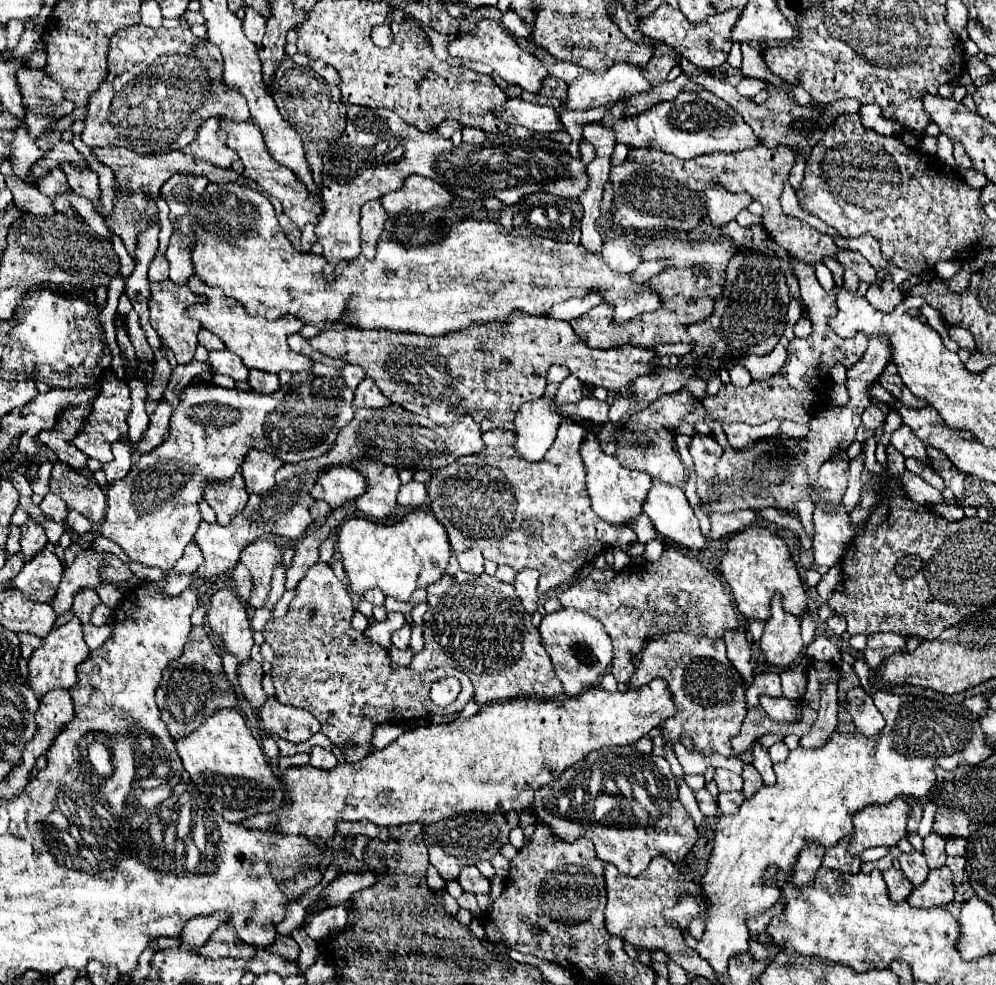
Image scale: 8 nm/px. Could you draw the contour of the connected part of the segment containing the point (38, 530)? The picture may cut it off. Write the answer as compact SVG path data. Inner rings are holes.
M28 520L24 526L20 526L22 538L20 538L20 552L24 554L24 562L30 562L48 542L44 528L38 524L38 520Z

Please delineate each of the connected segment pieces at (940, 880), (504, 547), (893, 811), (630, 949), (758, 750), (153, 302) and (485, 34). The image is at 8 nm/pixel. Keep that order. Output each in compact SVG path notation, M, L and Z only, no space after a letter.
M942 866L930 870L926 882L914 888L914 892L908 896L908 902L914 908L932 908L932 906L946 906L952 898L954 898L952 872L948 866Z
M572 418L562 420L550 452L540 462L530 464L524 462L512 448L514 434L510 430L496 428L482 436L486 444L484 452L458 458L454 464L436 470L432 480L426 484L426 490L430 496L430 510L446 528L452 550L464 552L468 548L480 548L486 560L506 564L516 572L524 568L536 568L540 572L538 592L546 594L558 588L566 589L577 582L578 572L592 564L596 556L608 548L630 548L636 542L634 530L630 526L606 524L590 508L584 464L578 452L584 436L584 422Z
M894 798L884 806L866 806L856 812L854 838L848 852L862 854L874 846L896 846L896 842L906 836L906 822L908 802L902 798Z
M626 944L626 952L630 958L646 964L646 966L652 966L652 956L650 956L650 950L636 950L636 946L632 944Z
M756 742L754 744L754 748L752 748L752 766L762 774L762 780L764 780L764 784L772 784L772 782L776 782L776 774L774 774L774 770L772 770L772 760L770 760L770 756L768 756L768 750L764 750L762 748L762 744L760 742Z
M170 280L160 282L160 284L152 284L150 286L150 324L152 328L158 332L162 344L170 346L170 350L174 352L178 364L190 364L194 360L194 352L198 346L198 332L200 332L200 322L196 322L194 318L190 318L186 314L186 308L196 304L196 302L204 302L204 296L192 294L192 290L188 288L180 288L174 286Z
M482 18L470 32L458 32L448 44L446 44L446 50L452 58L460 58L464 62L470 62L470 60L476 60L476 62L484 62L488 66L494 68L494 72L506 80L508 84L518 84L522 86L524 90L536 94L542 86L542 78L548 76L546 68L538 62L538 58L534 58L532 54L524 52L516 42L514 38L502 30L502 26L490 18Z

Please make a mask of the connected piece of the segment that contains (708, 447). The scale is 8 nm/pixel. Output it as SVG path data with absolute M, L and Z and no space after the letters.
M696 434L696 436L692 436L690 454L694 458L694 470L698 476L698 496L700 496L700 500L708 502L708 500L712 500L710 484L716 474L716 462L724 454L724 448L720 446L720 442L716 438Z

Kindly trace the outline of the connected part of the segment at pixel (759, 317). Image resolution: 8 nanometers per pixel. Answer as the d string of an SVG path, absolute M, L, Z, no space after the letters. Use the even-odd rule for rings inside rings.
M760 224L748 228L750 232L750 248L748 252L736 252L726 266L726 284L720 298L714 302L712 314L704 322L696 322L688 326L688 336L692 338L690 354L682 356L676 368L664 368L660 374L648 374L648 378L636 378L632 384L632 398L614 398L610 406L610 420L592 426L592 434L598 440L602 452L615 455L616 443L612 440L614 424L624 424L626 418L644 410L652 400L660 394L678 392L684 384L698 376L706 382L720 372L720 368L728 368L734 360L740 360L750 354L766 356L774 350L786 330L786 310L790 304L790 292L786 284L786 276L780 270L780 260L768 246L768 234Z

